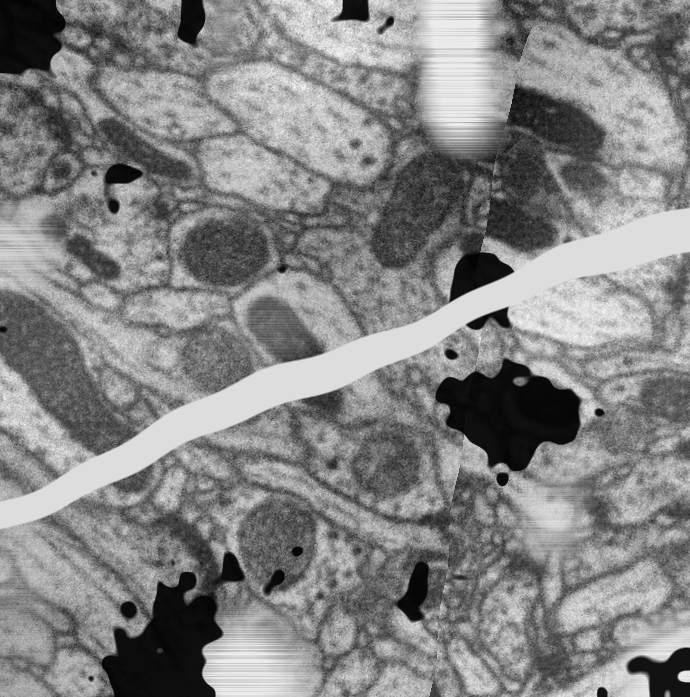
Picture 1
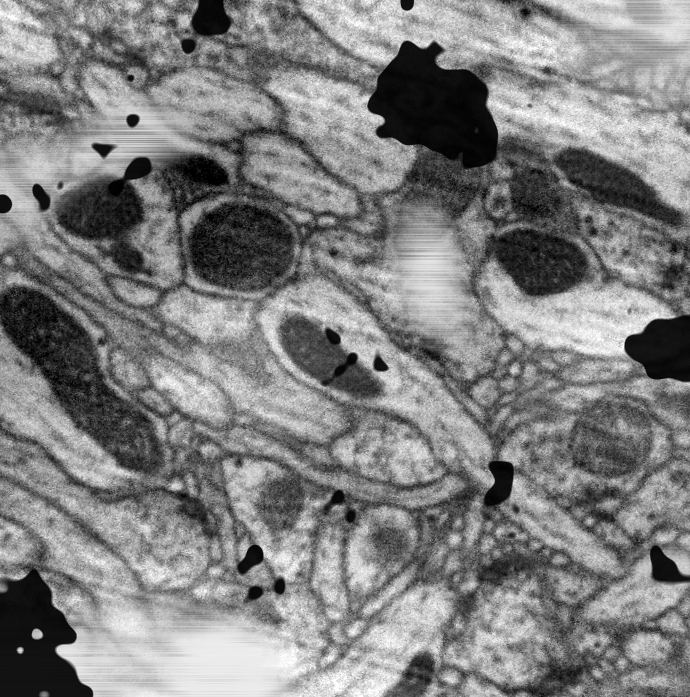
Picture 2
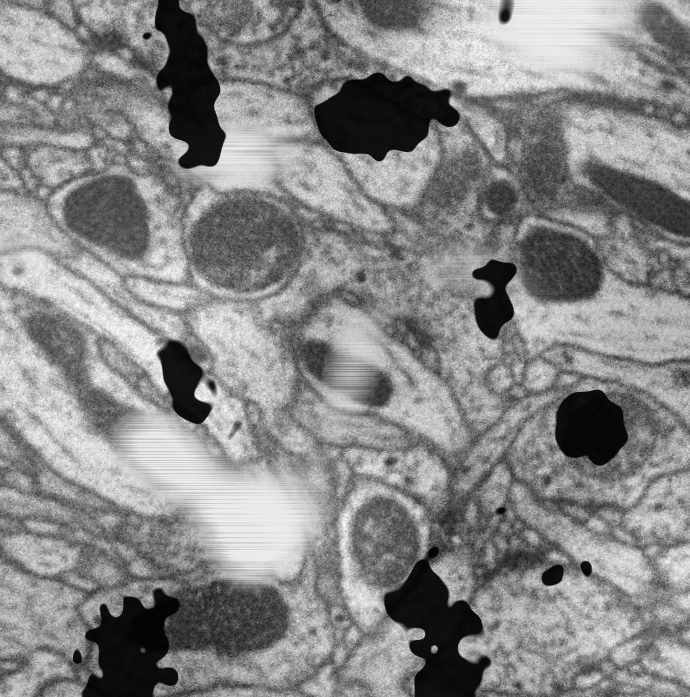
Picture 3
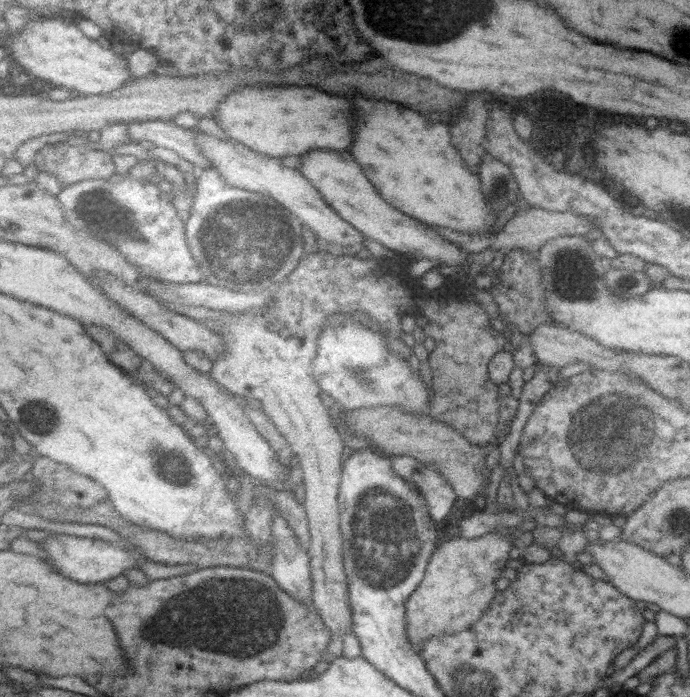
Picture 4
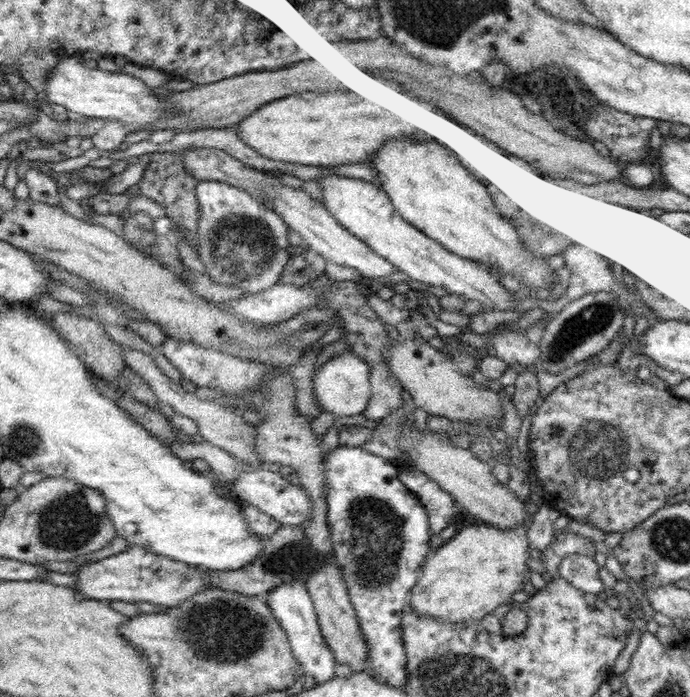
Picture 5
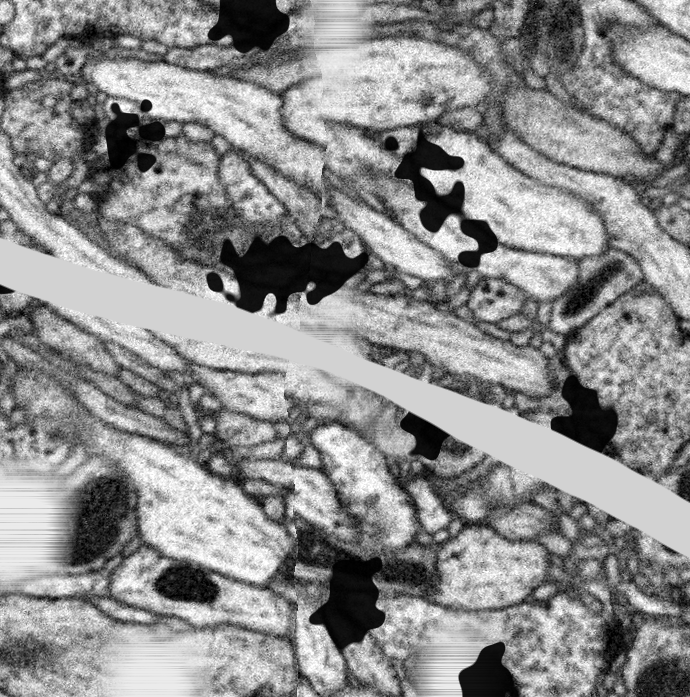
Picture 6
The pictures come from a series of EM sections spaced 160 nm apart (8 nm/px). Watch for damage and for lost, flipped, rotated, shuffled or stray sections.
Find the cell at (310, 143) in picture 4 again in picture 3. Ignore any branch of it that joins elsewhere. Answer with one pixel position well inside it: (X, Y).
(241, 115)

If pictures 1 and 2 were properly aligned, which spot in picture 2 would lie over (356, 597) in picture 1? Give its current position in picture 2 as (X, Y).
(353, 560)

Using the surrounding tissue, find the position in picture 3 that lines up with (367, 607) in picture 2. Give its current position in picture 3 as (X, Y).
(367, 607)

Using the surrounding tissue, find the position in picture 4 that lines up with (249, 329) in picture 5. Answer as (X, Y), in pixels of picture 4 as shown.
(258, 315)

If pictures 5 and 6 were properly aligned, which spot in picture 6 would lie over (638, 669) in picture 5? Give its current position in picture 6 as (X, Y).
(637, 666)

